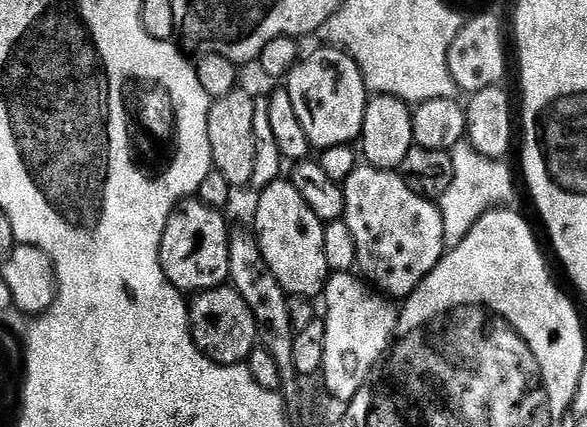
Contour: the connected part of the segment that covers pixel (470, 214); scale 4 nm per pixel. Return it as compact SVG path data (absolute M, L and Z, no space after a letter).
M463 140L451 150L455 175L451 179L451 187L443 191L439 198L439 208L443 215L443 243L446 250L459 247L459 243L479 223L483 214L491 209L512 206L513 173L505 166L504 160L496 161Z

